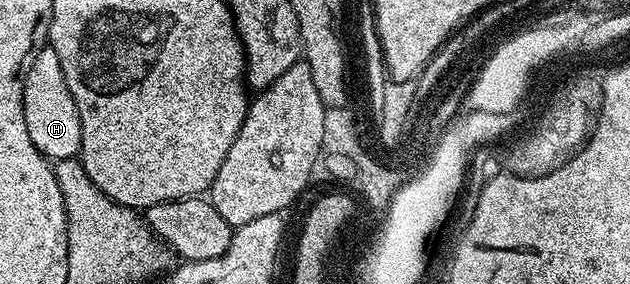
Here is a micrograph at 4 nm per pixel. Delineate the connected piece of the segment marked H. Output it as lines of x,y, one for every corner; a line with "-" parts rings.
51,46
41,47
23,77
23,117
35,148
52,162
75,159
81,148
81,118
78,117
78,106
74,106
74,94
70,94
70,86
66,86
62,66
58,66
58,54
54,54

